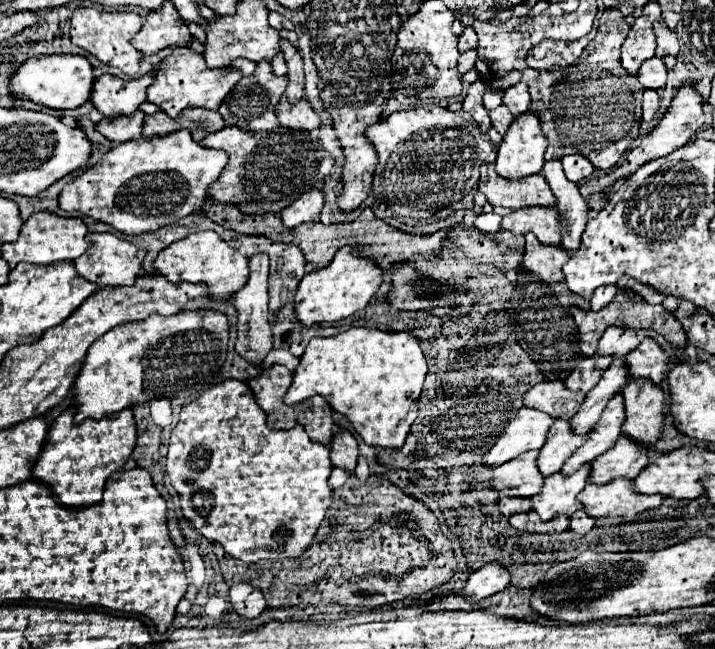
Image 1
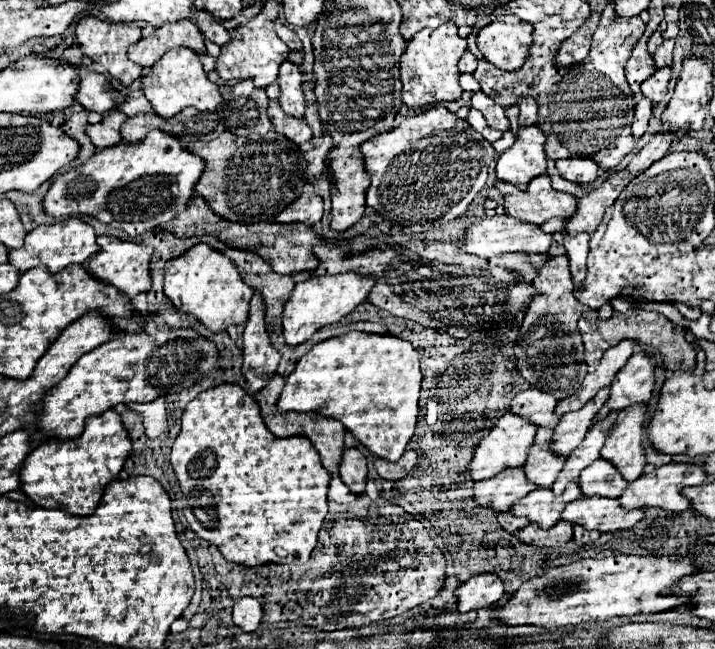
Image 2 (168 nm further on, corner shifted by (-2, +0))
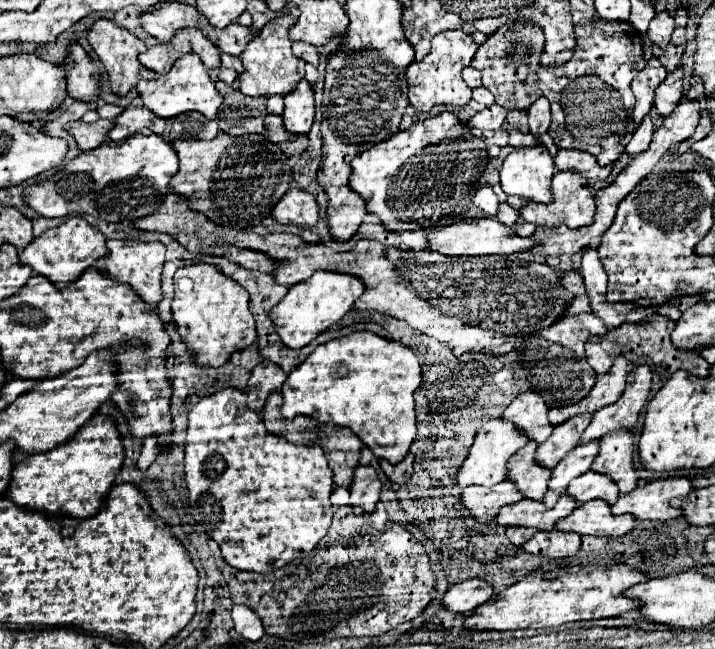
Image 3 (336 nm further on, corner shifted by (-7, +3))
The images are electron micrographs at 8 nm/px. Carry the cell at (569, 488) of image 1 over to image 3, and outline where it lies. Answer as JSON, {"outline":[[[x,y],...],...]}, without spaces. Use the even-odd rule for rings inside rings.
{"outline":[[[562,495],[552,509],[546,509],[542,501],[522,499],[516,505],[502,507],[494,521],[502,527],[534,527],[540,531],[552,531],[554,523],[568,517],[576,507],[578,503],[568,499],[568,495]]]}

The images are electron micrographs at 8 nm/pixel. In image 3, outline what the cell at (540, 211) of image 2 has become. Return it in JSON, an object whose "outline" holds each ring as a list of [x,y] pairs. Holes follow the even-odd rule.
{"outline":[[[560,171],[554,175],[552,179],[552,193],[554,193],[554,201],[550,205],[542,205],[542,203],[528,203],[522,211],[520,217],[524,221],[530,221],[538,227],[560,227],[566,225],[570,229],[578,229],[578,227],[586,227],[594,221],[594,213],[596,213],[596,203],[594,203],[594,195],[588,189],[588,181],[576,173],[576,171]]]}

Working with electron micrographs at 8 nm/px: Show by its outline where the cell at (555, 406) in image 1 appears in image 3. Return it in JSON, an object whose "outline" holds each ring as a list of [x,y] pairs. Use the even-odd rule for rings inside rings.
{"outline":[[[534,391],[518,395],[504,409],[502,419],[512,423],[518,431],[524,431],[524,435],[536,443],[546,441],[554,431],[554,427],[548,423],[548,407]]]}

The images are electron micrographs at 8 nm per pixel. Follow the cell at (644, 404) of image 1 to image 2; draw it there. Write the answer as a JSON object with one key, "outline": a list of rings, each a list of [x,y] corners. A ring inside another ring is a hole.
{"outline":[[[633,404],[629,408],[623,408],[619,412],[615,430],[611,430],[611,436],[601,450],[601,458],[613,462],[629,482],[639,478],[647,464],[643,450],[647,410],[647,404]]]}

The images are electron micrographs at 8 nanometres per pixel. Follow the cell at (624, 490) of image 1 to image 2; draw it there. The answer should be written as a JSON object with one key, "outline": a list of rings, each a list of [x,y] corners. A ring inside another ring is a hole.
{"outline":[[[579,496],[563,510],[563,520],[599,532],[633,528],[643,516],[645,516],[643,508],[625,510],[617,498],[603,496]]]}

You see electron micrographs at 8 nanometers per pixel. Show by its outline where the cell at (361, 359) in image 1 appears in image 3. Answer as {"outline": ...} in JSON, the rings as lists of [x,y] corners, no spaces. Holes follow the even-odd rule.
{"outline":[[[356,331],[318,345],[308,359],[288,375],[282,387],[282,415],[284,419],[306,415],[318,423],[348,427],[376,457],[396,465],[406,457],[416,435],[412,395],[420,383],[422,369],[412,349],[370,331]]]}

